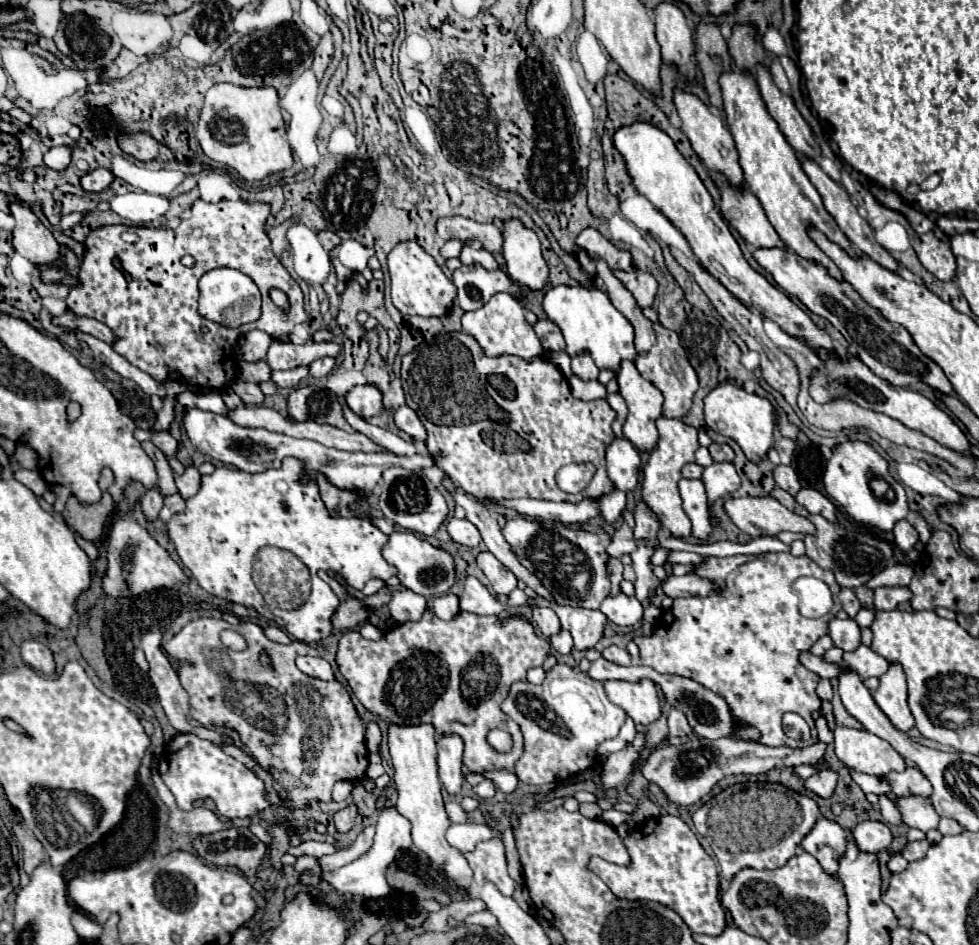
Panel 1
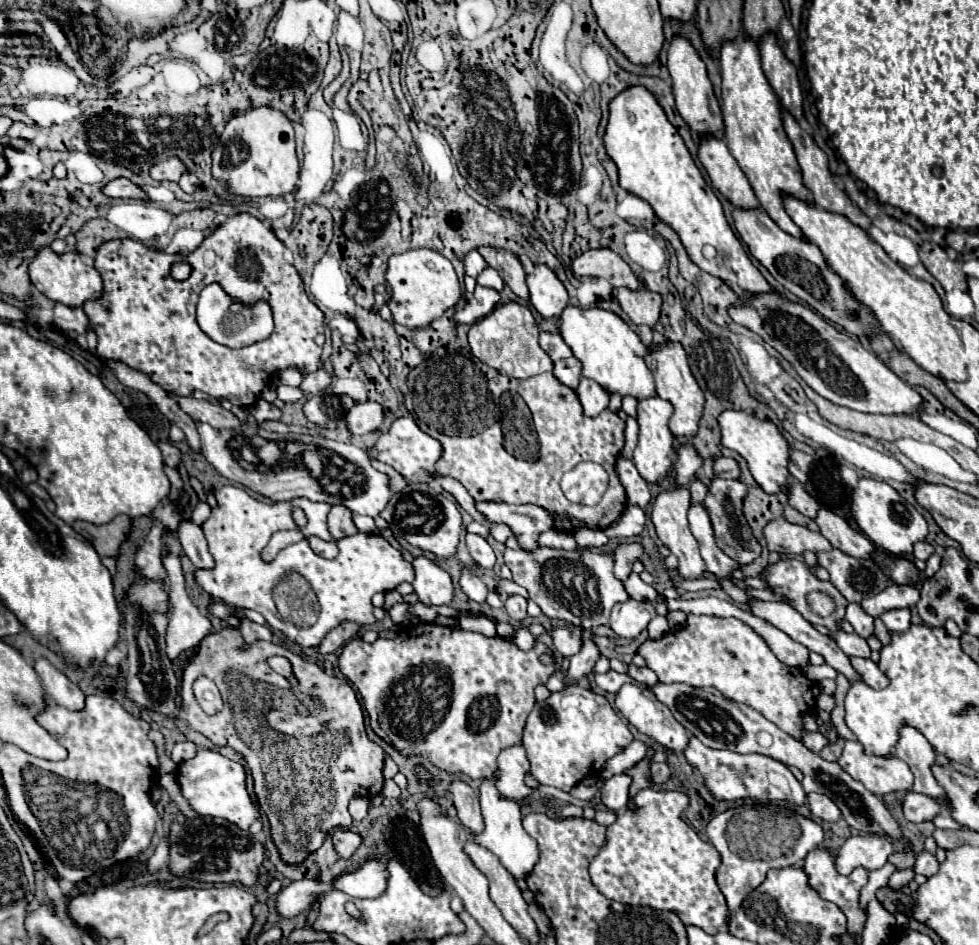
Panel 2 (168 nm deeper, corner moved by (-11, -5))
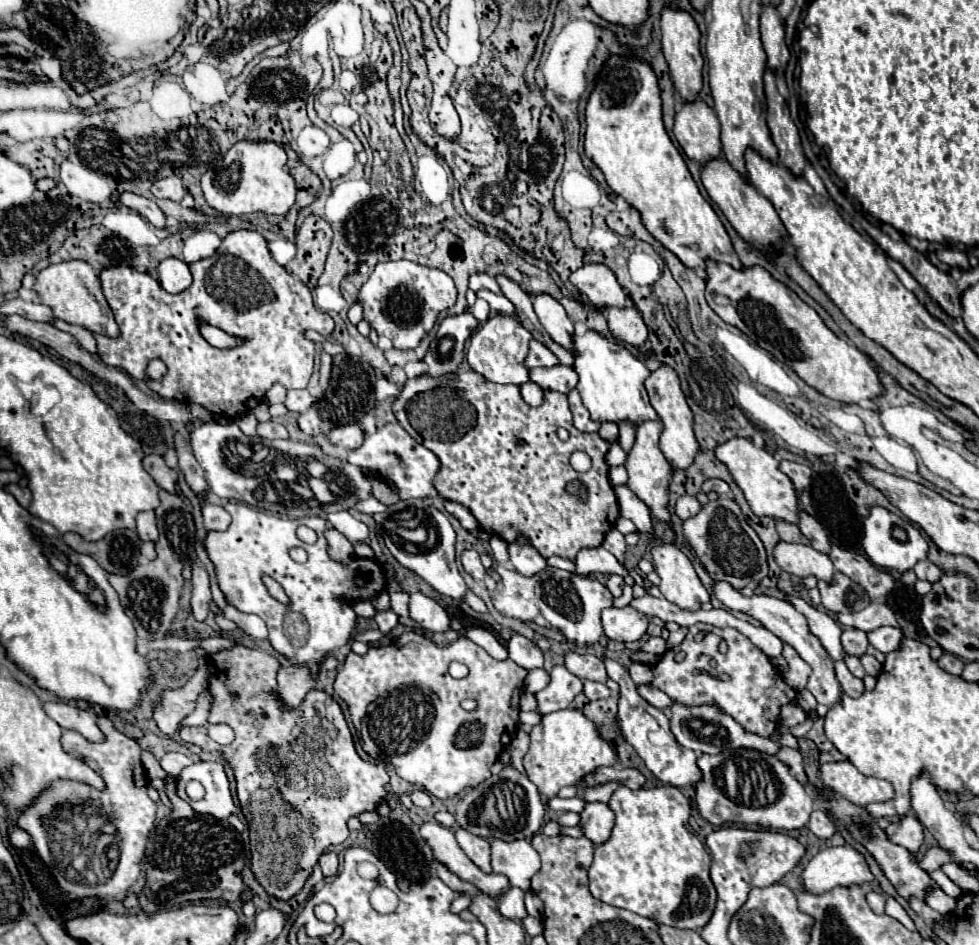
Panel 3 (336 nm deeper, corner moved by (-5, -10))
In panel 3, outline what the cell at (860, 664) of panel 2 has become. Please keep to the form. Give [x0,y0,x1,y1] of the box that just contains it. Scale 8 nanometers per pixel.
[835,661,865,697]

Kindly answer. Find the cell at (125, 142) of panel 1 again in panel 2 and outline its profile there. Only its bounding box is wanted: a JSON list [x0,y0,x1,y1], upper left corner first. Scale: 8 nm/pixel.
[151,158,185,182]

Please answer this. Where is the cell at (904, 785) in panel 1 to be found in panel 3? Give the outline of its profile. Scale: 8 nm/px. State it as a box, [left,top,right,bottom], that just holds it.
[885,813,923,855]

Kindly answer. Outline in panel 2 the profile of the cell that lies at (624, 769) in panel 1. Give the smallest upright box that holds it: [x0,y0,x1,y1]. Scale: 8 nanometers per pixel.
[601,774,631,812]

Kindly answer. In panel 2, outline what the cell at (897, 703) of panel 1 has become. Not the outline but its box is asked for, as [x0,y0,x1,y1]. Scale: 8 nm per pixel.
[895,728,949,808]

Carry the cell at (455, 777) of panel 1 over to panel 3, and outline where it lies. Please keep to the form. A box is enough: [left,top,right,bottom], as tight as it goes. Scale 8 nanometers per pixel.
[455,825,491,871]

